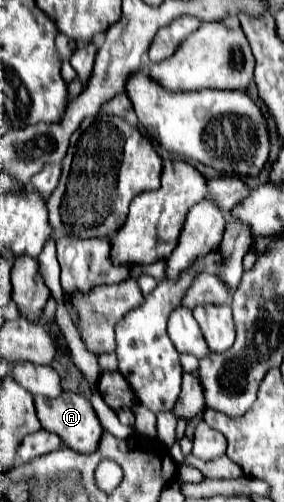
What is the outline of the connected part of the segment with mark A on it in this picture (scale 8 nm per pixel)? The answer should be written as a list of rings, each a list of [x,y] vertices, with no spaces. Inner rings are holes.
[[[66,391],[58,399],[34,397],[34,403],[36,403],[36,415],[38,415],[42,429],[56,433],[66,447],[70,447],[72,451],[82,453],[82,455],[88,455],[98,447],[100,437],[104,433],[104,427],[100,425],[100,419],[92,407],[92,403],[86,397],[72,393],[72,391]]]

